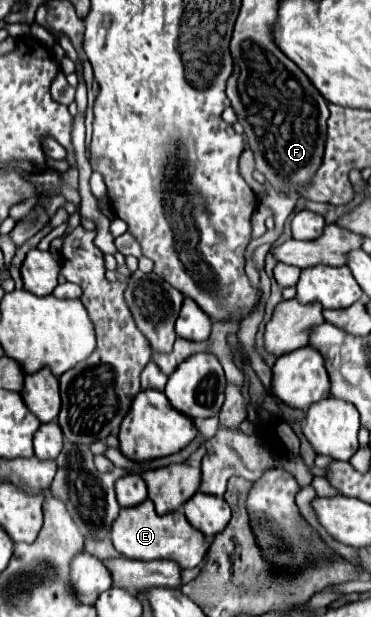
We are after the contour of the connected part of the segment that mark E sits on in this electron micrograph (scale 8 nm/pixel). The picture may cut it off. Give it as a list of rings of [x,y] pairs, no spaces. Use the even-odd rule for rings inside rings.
[[[152,500],[120,510],[116,522],[112,524],[112,542],[114,542],[114,548],[126,558],[132,558],[132,560],[164,558],[164,560],[176,562],[180,568],[196,568],[204,560],[210,548],[204,534],[196,530],[180,510],[158,516]]]

